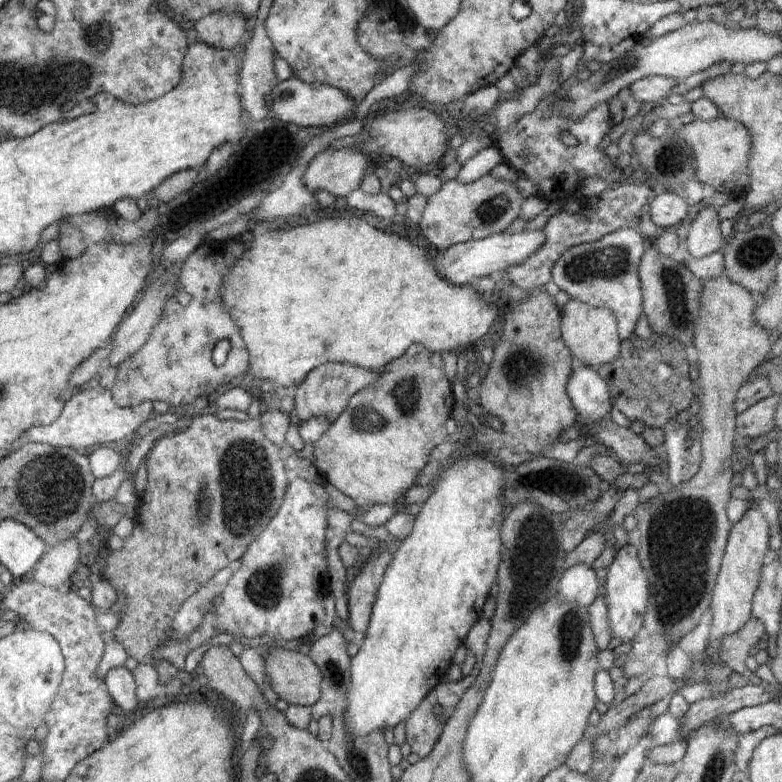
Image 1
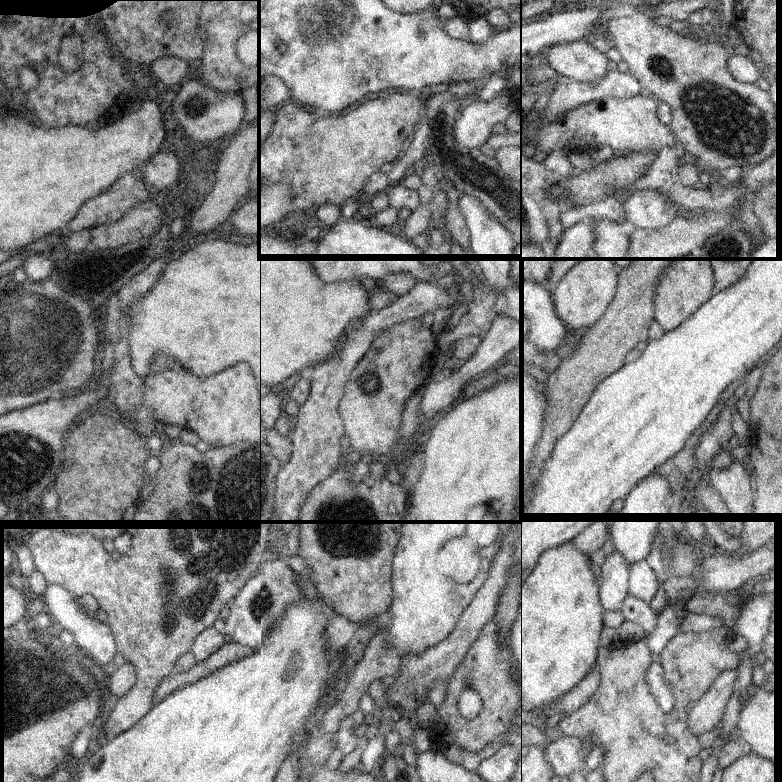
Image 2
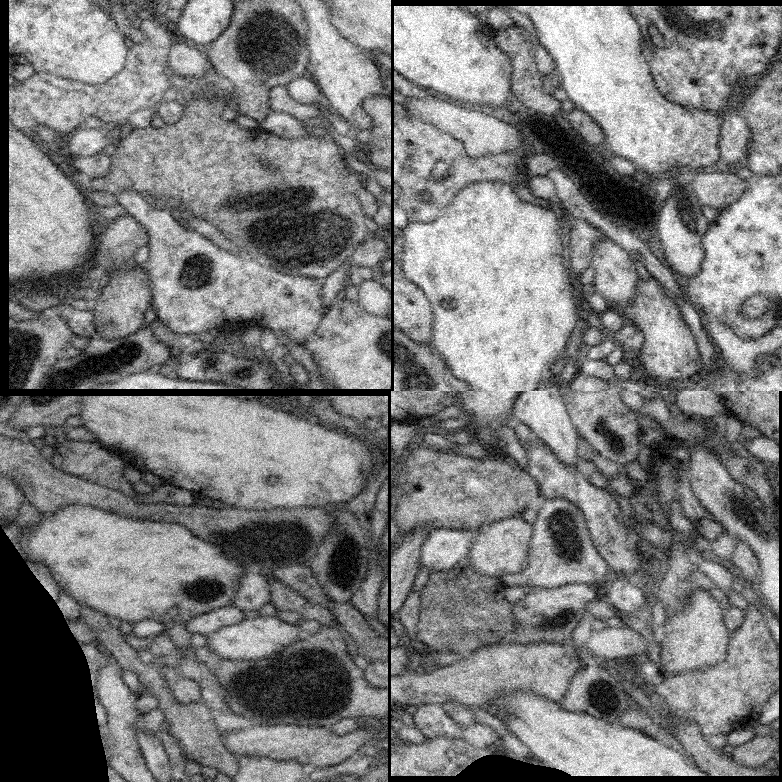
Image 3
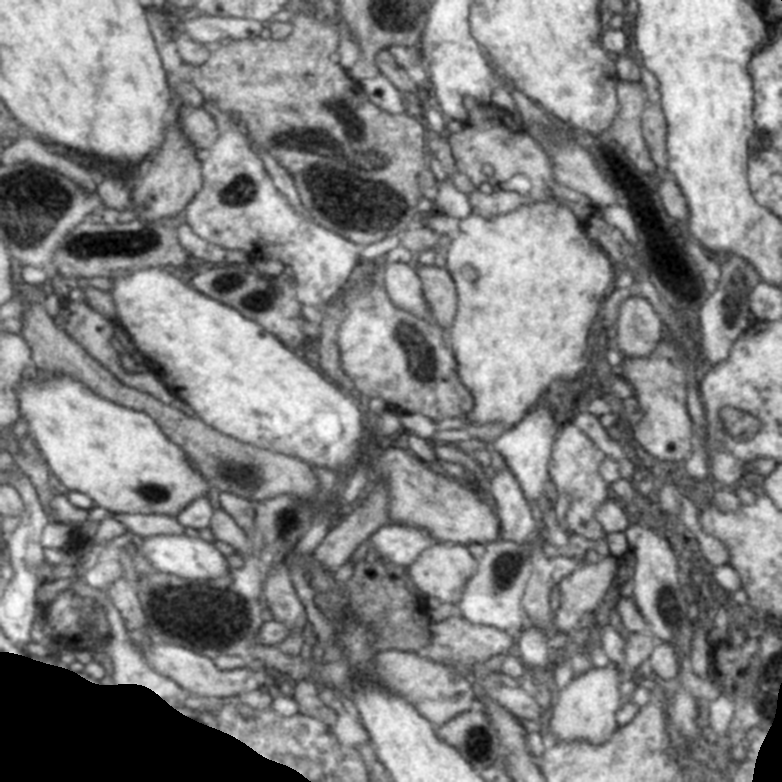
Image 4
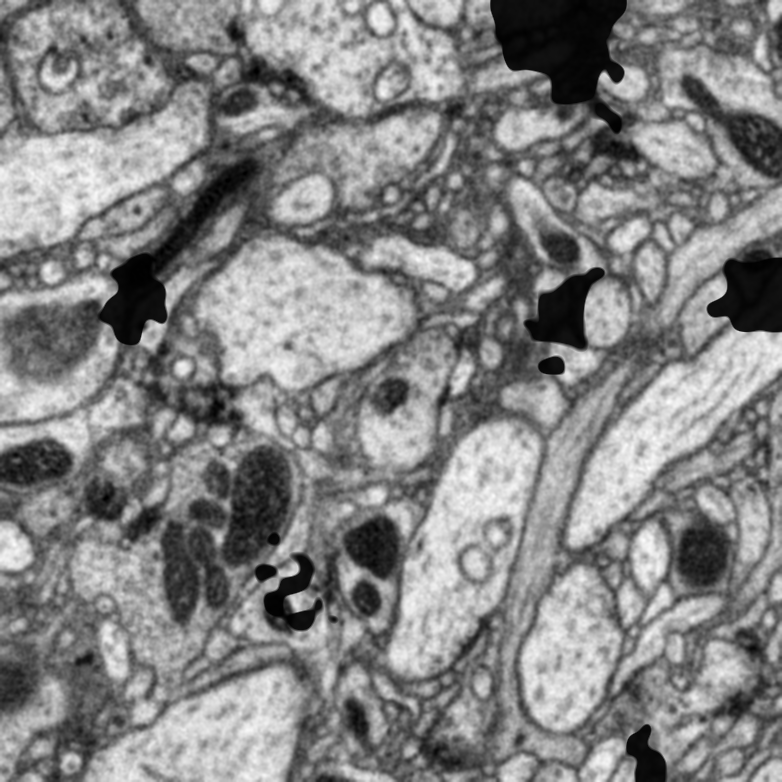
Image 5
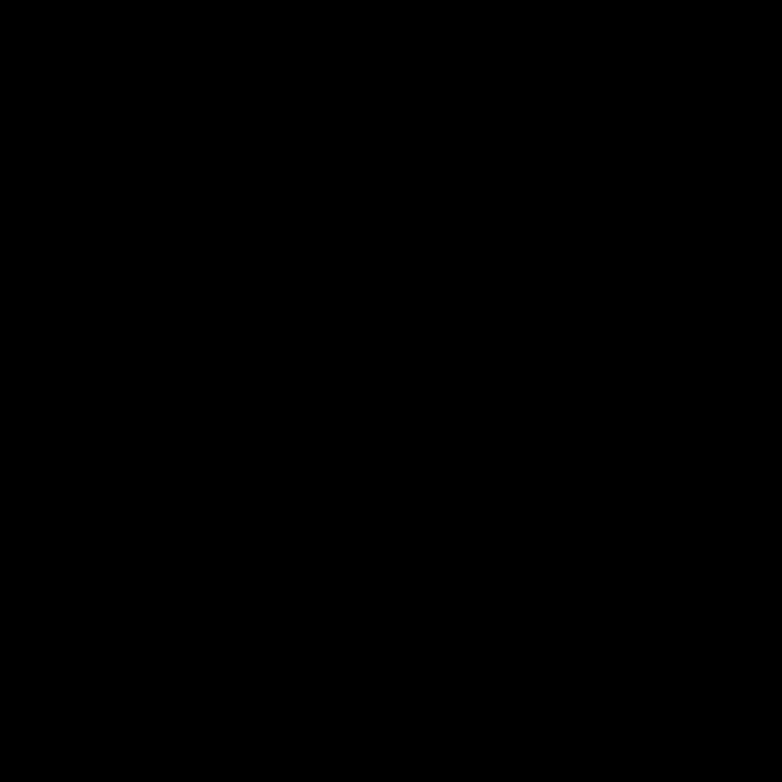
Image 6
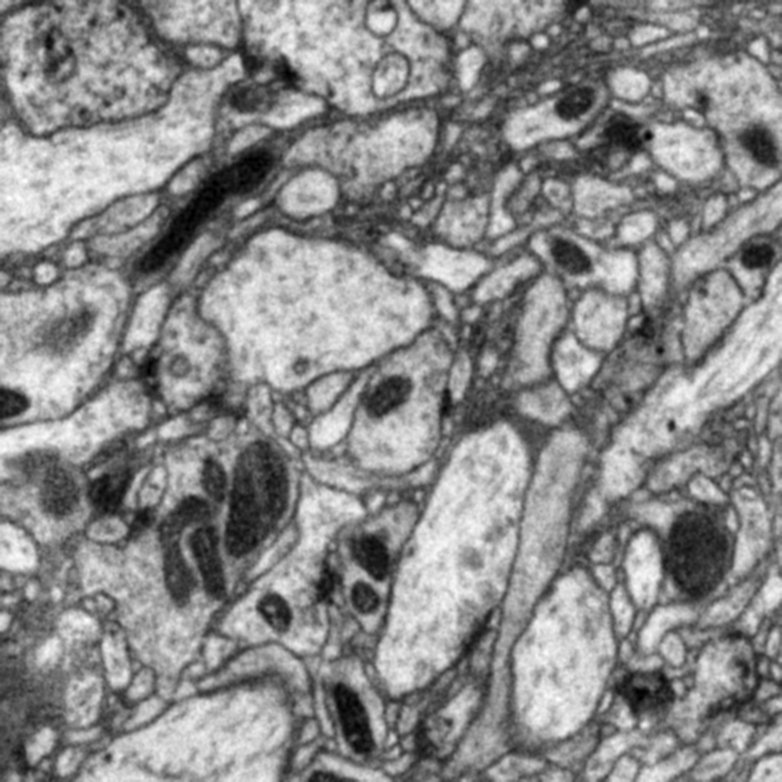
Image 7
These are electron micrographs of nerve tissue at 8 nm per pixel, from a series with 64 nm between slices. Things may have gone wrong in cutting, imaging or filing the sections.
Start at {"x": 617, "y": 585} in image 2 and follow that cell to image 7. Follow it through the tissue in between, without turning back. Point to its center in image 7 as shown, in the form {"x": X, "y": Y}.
{"x": 624, "y": 612}

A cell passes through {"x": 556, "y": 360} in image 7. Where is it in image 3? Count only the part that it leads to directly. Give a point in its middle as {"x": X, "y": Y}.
{"x": 443, "y": 549}

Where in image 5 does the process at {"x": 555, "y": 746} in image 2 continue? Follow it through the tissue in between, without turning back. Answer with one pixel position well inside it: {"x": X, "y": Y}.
{"x": 596, "y": 770}

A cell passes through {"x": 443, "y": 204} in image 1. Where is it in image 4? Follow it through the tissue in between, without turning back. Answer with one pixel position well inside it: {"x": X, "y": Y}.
{"x": 572, "y": 465}

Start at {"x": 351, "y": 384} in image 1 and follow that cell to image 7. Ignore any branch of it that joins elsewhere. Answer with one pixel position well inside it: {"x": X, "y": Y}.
{"x": 322, "y": 395}

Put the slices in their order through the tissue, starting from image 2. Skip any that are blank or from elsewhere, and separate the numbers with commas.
2, 5, 7, 4, 3, 1

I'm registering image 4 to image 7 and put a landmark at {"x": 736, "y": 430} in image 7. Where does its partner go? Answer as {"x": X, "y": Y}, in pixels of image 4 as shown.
{"x": 309, "y": 684}

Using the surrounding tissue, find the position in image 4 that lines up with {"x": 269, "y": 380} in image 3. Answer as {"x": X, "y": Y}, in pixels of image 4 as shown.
{"x": 275, "y": 317}

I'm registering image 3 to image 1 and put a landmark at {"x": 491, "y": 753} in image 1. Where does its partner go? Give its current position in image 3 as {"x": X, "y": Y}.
{"x": 66, "y": 525}

